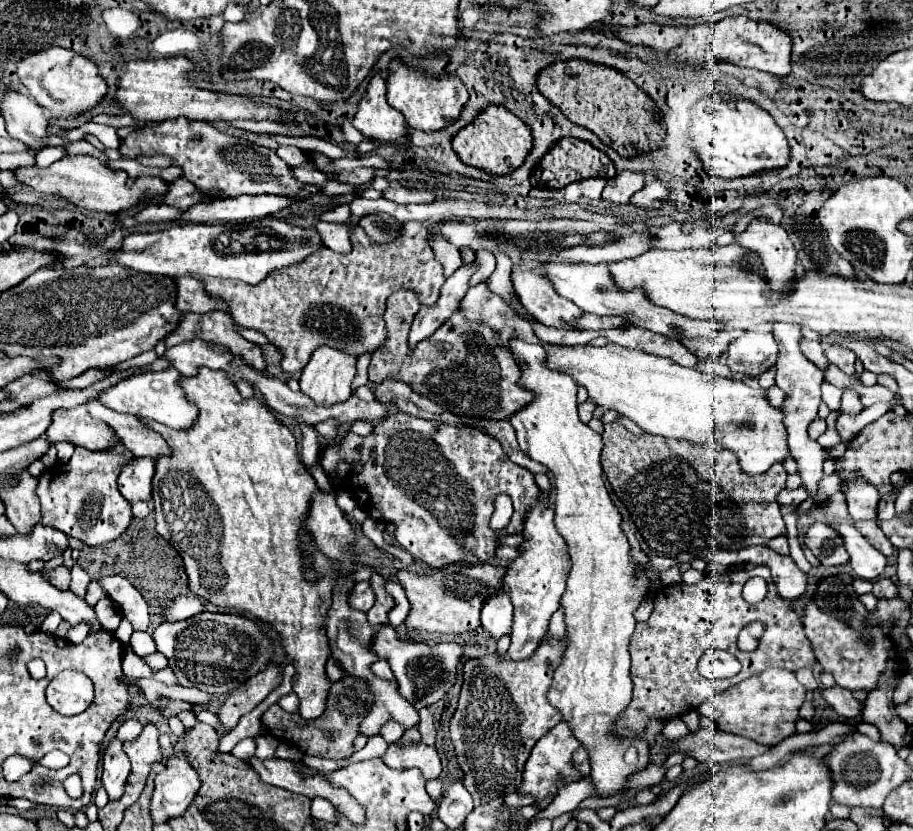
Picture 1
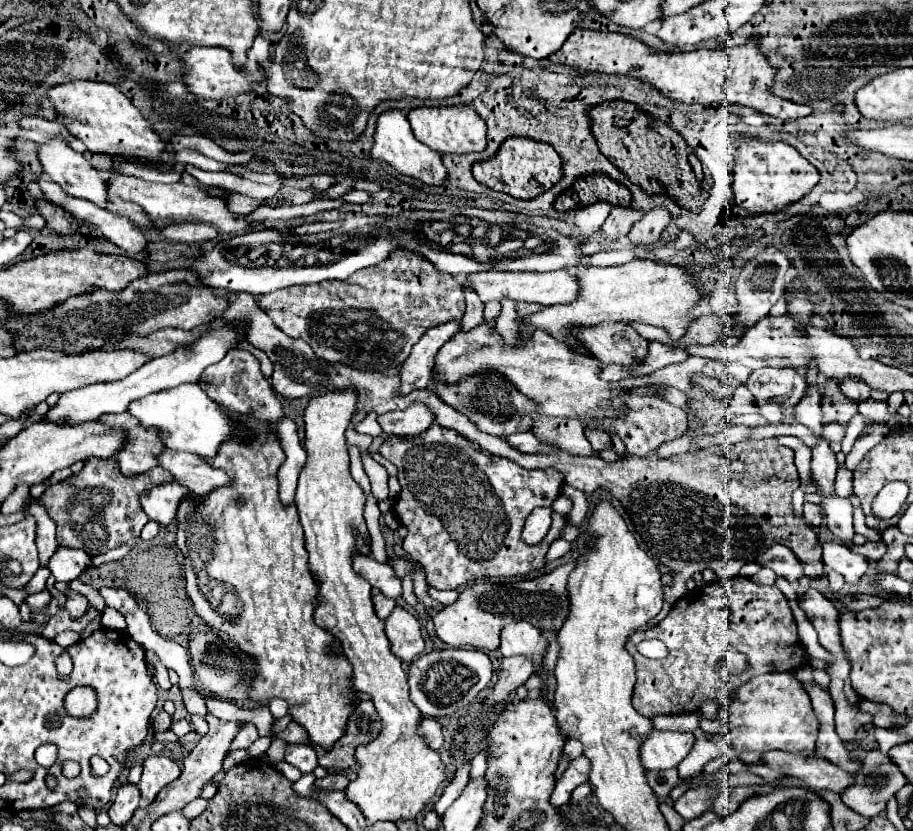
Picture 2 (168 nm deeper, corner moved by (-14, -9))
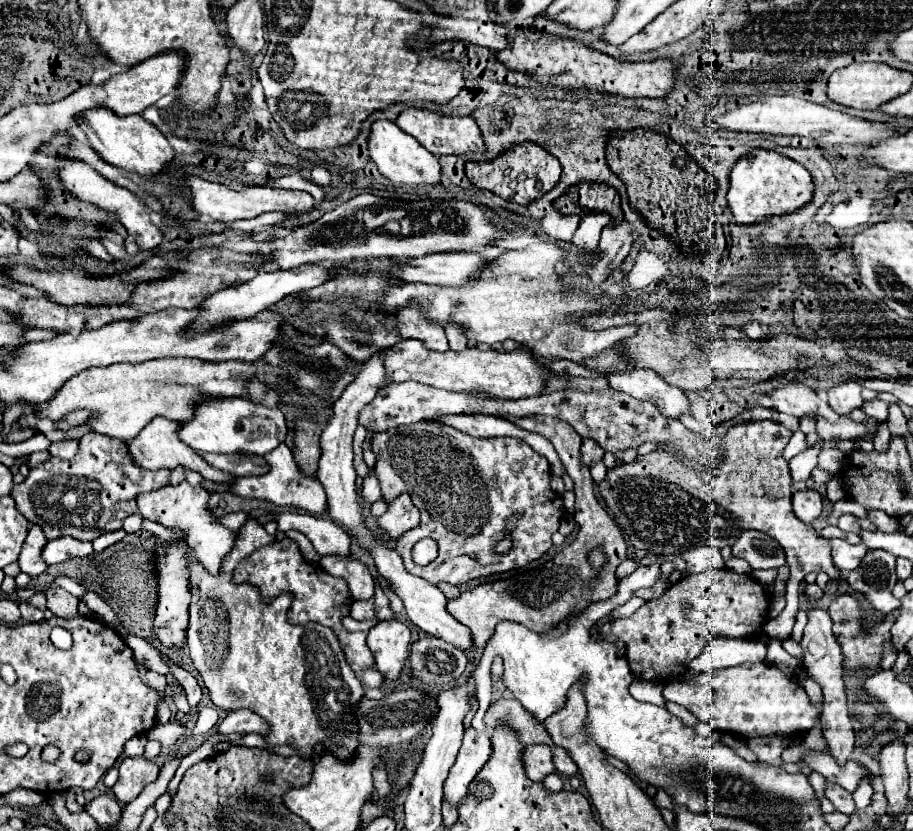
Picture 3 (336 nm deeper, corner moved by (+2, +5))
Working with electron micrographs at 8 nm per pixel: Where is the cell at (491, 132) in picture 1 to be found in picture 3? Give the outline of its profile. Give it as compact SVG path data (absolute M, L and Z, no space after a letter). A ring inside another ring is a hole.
M520 144L510 148L506 154L492 162L468 162L466 164L466 176L476 188L484 188L494 192L496 196L504 200L512 200L520 206L528 206L532 200L544 196L560 182L560 162L548 154L538 144Z

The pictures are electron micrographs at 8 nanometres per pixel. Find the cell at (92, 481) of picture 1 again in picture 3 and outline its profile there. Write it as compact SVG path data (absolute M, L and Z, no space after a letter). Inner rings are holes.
M86 434L80 438L80 448L72 460L60 460L50 456L40 466L30 468L30 474L24 478L24 482L12 488L12 498L16 500L18 512L24 514L26 520L30 520L32 524L40 524L40 528L44 528L44 534L48 540L72 536L76 540L92 542L100 534L120 530L122 522L130 514L138 512L136 496L142 492L152 492L166 486L168 478L170 478L170 472L166 468L146 470L132 464L132 460L128 460L128 448L124 448L122 440L108 438L104 434Z

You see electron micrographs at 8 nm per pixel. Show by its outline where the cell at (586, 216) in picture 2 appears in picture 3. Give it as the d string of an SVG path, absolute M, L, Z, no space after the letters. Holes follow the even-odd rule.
M552 212L546 218L542 218L542 230L552 240L570 242L576 228L578 228L578 222L580 222L580 216L562 216L558 212Z

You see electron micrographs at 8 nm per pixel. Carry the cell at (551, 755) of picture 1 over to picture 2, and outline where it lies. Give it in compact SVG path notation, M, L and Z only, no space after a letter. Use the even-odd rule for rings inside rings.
M568 738L568 740L566 740L564 756L566 756L570 762L582 756L582 746L580 746L580 742L576 742L576 738Z

